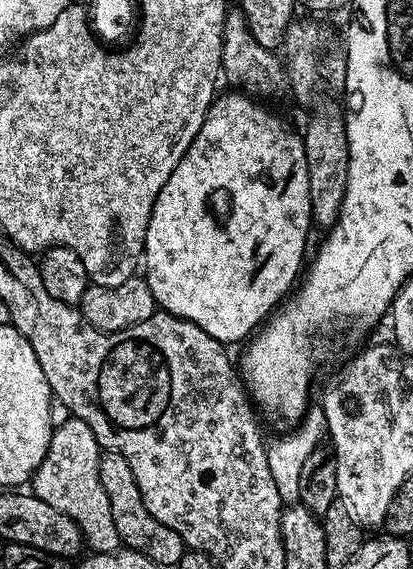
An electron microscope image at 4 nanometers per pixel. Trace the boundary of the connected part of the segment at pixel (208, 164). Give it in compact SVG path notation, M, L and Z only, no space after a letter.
M230 90L226 100L215 99L209 110L206 111L204 126L200 128L200 134L196 134L196 138L192 142L192 146L188 146L184 158L180 158L176 170L172 170L172 178L168 178L168 182L164 182L154 203L146 231L144 279L152 290L155 305L161 311L170 312L173 316L179 316L200 326L200 330L212 334L212 338L216 338L221 344L227 346L233 346L237 340L245 341L283 303L284 297L295 287L296 281L303 271L304 261L307 259L306 233L310 228L312 229L312 217L309 213L310 195L307 190L308 162L304 150L300 146L299 133L290 132L290 128L286 124L274 124L274 120L270 116L258 116L261 114L262 108L257 103L261 104L257 99L244 98L243 93L238 90Z

